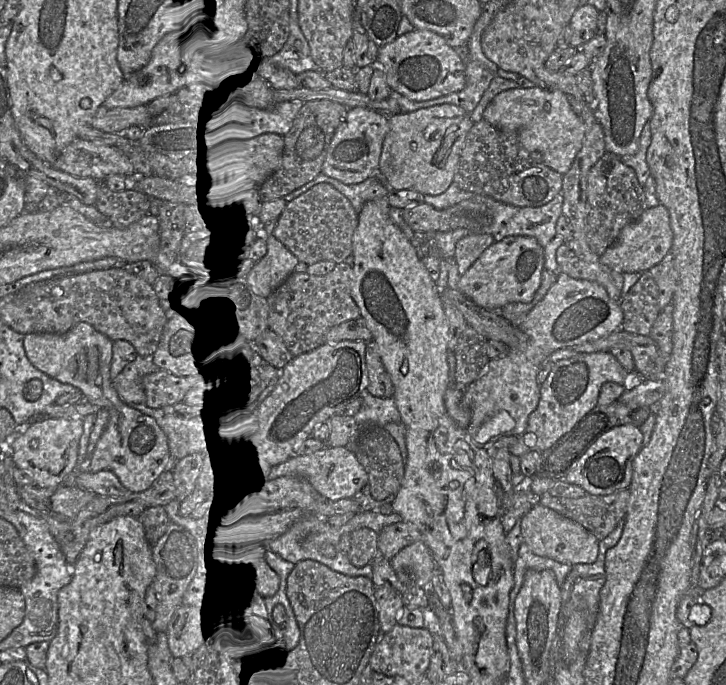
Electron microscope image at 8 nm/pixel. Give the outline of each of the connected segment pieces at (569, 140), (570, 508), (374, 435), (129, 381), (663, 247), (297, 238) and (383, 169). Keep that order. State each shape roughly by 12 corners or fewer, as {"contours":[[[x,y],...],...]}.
{"contours":[[[560,90],[503,91],[483,119],[562,175],[583,144]],[[629,490],[539,504],[603,541],[625,517]],[[384,428],[355,433],[348,448],[374,501],[397,495],[404,461]],[[154,355],[129,362],[114,387],[127,404],[145,404],[144,376],[158,371]],[[647,208],[600,256],[614,271],[643,273],[670,252],[668,209]],[[320,183],[286,204],[272,234],[299,262],[352,255],[358,214]],[[453,104],[389,117],[391,191],[436,196],[474,123]]]}

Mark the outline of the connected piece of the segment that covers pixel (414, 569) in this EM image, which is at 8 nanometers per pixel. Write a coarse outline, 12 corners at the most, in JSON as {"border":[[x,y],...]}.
{"border":[[422,540],[391,561],[413,586],[430,587],[436,564]]}

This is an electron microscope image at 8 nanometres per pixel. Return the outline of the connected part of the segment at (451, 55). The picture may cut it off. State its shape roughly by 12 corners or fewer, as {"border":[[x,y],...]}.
{"border":[[414,29],[378,49],[389,87],[412,101],[466,86],[443,37]]}

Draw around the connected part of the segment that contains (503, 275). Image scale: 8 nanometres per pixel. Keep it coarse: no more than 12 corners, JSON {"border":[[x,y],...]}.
{"border":[[533,237],[494,242],[459,280],[475,305],[529,303],[544,249]]}

